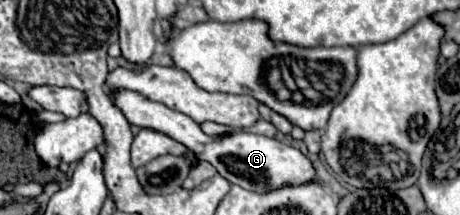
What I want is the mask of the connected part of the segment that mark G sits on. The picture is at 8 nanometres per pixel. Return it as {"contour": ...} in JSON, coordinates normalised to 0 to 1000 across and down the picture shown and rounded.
{"contour":[[[243,419],[239,456],[248,474],[248,493],[257,512],[265,512],[265,530],[274,540],[274,558],[300,595],[330,595],[343,614],[357,614],[374,642],[383,642],[387,660],[400,660],[400,679],[409,679],[426,735],[457,753],[478,819],[487,819],[500,856],[526,865],[530,884],[543,893],[587,893],[600,874],[617,874],[617,865],[652,865],[652,856],[670,856],[670,847],[700,847],[687,781],[678,772],[674,735],[665,716],[657,716],[652,698],[613,670],[600,642],[583,642],[583,633],[561,633],[561,623],[543,623],[543,614],[509,614],[496,633],[452,633],[435,605],[435,577],[426,577],[417,549],[409,549],[396,521],[370,512],[365,493],[348,484],[348,474],[330,474],[326,456],[291,428],[291,419]]]}

